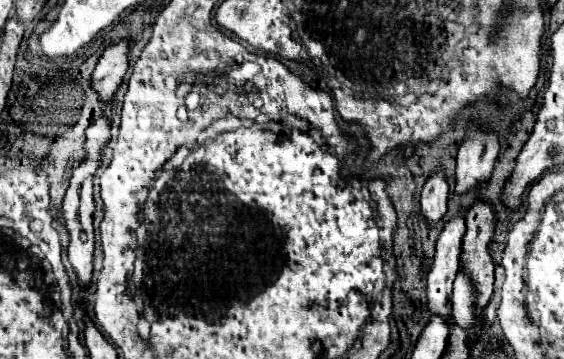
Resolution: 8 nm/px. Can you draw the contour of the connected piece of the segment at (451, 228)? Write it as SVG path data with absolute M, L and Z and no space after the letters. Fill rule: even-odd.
M460 211L454 219L444 223L438 241L436 241L436 255L434 265L428 273L428 309L432 315L442 317L444 321L450 319L452 309L452 283L460 263L462 251L462 237L466 233L466 211Z

